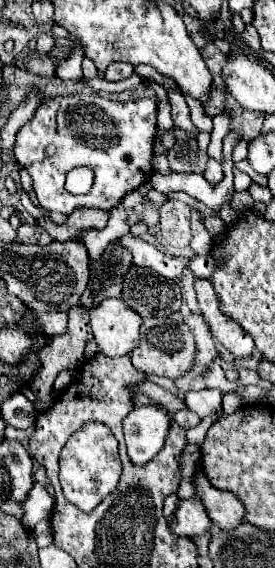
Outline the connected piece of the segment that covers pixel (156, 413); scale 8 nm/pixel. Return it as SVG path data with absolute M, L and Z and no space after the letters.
M157 406L131 410L123 420L123 436L129 460L135 466L145 466L161 448L169 430L171 418Z

